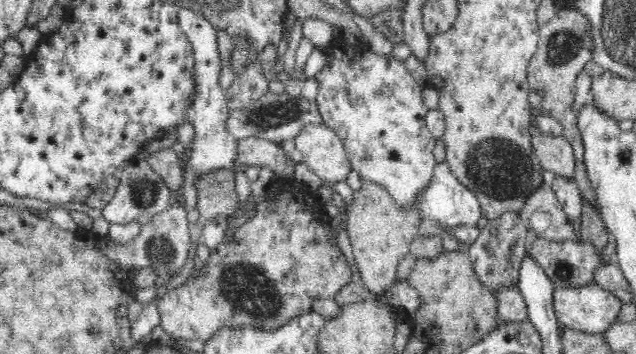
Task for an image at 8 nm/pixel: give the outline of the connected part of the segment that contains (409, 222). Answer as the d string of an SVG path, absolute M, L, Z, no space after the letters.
M370 181L363 183L353 192L353 205L345 227L349 236L356 272L363 287L382 296L396 279L396 268L409 254L410 241L418 234L421 213L413 208L400 208L393 203L389 192L382 186Z

